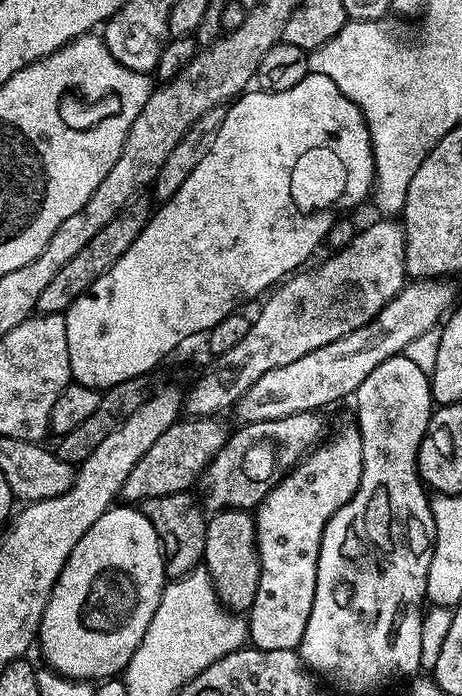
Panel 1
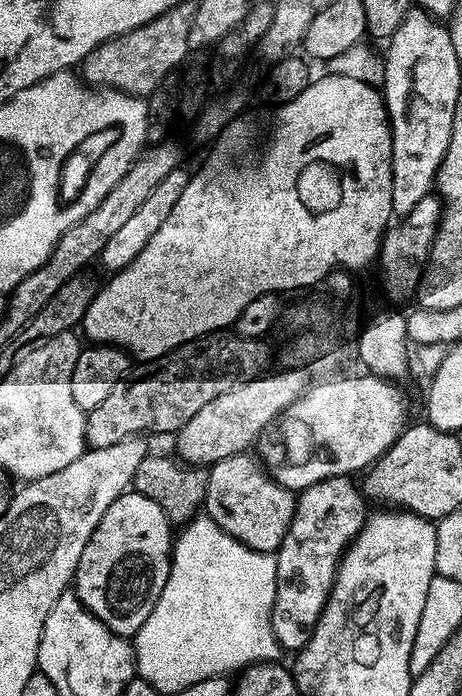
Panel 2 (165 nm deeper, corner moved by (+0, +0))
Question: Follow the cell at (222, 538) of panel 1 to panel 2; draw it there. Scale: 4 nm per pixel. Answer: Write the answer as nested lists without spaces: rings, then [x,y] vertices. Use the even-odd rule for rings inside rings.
[[[252,454],[231,456],[207,469],[208,489],[203,511],[238,542],[255,552],[275,553],[288,534],[296,514],[297,497],[283,488]]]

